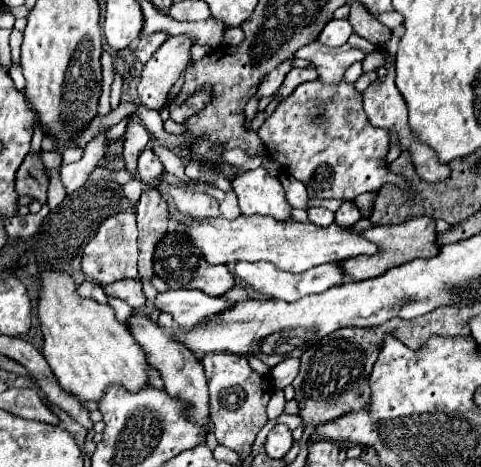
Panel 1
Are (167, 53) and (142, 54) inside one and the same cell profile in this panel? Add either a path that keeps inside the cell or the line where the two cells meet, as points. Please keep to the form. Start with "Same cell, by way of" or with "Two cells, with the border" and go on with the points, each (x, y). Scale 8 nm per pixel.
Two cells, with the border (145, 65), (169, 36)

